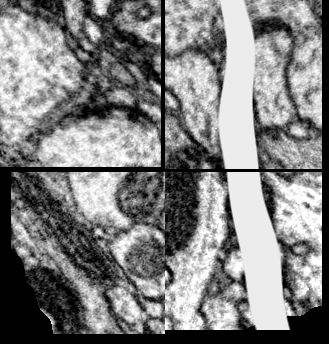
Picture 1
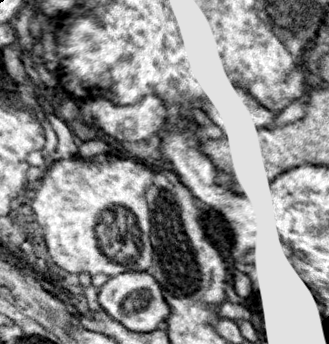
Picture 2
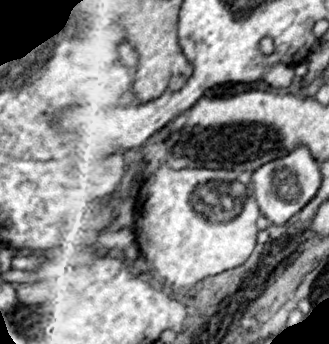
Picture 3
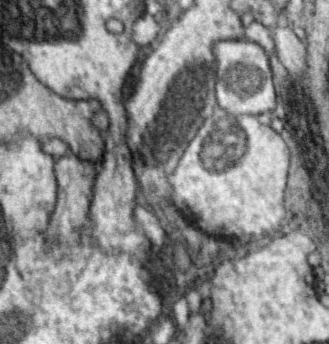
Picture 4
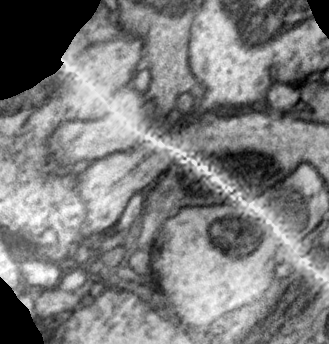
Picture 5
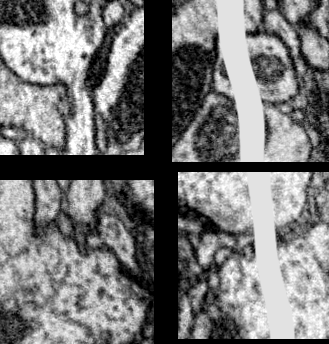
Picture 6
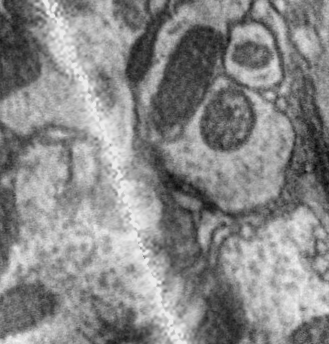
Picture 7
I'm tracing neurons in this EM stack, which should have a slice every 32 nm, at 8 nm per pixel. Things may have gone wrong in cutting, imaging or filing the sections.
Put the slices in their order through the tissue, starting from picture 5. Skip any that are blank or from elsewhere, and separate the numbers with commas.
5, 1, 4, 3, 6, 7, 2

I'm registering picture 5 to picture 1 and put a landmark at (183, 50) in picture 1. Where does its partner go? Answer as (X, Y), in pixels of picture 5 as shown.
(82, 198)

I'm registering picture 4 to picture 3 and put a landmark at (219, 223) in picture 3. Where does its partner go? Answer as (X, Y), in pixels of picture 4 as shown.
(244, 156)

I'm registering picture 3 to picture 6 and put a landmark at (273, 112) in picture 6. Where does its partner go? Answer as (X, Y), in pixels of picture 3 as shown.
(252, 214)

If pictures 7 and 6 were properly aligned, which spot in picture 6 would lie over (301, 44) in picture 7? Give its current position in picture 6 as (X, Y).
(315, 56)

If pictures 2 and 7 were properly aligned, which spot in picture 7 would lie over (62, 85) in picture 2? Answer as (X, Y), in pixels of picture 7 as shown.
(172, 271)

